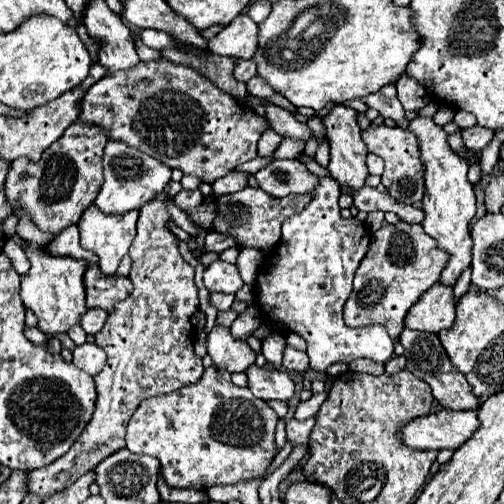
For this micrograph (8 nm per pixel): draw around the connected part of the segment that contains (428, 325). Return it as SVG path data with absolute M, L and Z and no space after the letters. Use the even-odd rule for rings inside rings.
M436 284L428 288L420 300L408 310L404 320L406 328L424 330L438 334L444 328L450 328L456 320L456 300L452 286Z

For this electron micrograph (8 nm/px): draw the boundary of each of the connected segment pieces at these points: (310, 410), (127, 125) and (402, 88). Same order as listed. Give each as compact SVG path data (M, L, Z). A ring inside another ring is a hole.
M326 384L326 390L324 390L322 394L312 394L312 398L310 398L308 402L300 402L294 418L296 418L296 420L306 420L306 418L314 416L314 414L318 412L320 404L326 400L326 394L328 394L328 384Z
M170 60L140 62L124 74L104 76L82 98L82 112L78 120L84 124L100 126L108 134L108 140L124 142L136 150L150 154L162 164L178 168L184 174L198 176L208 184L226 176L238 164L256 158L256 144L260 140L262 130L268 126L266 118L248 112L232 96L216 88L206 76Z
M402 76L396 82L396 88L398 88L398 100L402 102L406 112L414 112L420 106L426 106L428 100L430 100L428 92L416 80L412 80L408 76Z

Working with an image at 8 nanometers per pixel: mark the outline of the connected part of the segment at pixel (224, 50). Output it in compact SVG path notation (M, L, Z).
M242 12L228 26L224 26L212 40L208 40L208 50L218 56L238 56L248 60L256 52L256 36L256 22Z

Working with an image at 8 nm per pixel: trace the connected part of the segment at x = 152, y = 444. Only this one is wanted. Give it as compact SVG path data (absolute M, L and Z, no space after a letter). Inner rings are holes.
M212 366L204 370L202 378L196 384L184 386L182 390L176 390L172 394L144 400L128 424L126 448L136 454L148 454L158 458L164 468L164 480L170 488L206 490L216 484L236 484L242 480L262 476L272 458L276 456L276 424L278 414L264 400L258 400L250 392L250 388L238 388L230 380L228 370Z

